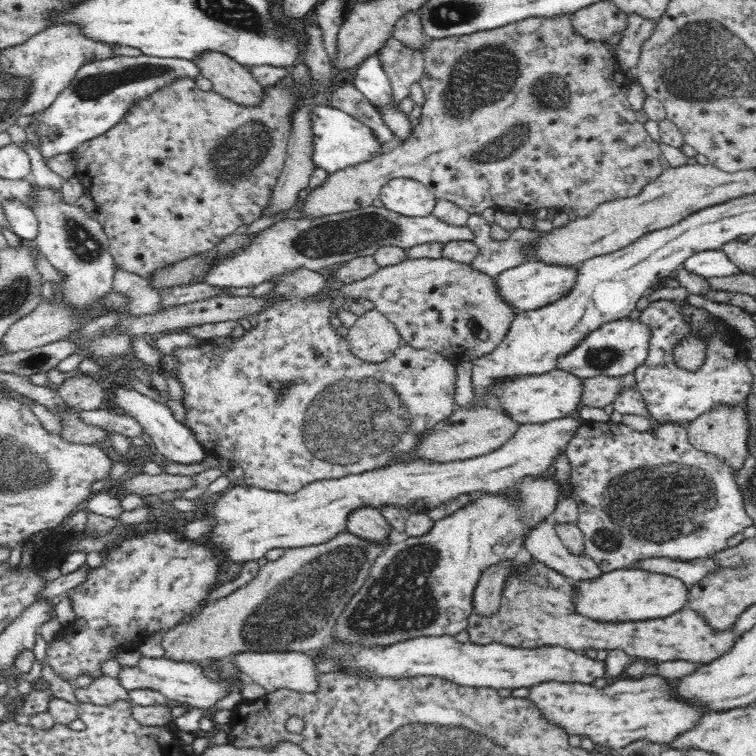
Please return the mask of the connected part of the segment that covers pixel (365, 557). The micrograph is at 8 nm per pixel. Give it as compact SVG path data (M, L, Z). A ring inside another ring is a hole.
M346 531L327 543L285 549L282 557L261 566L257 576L245 586L210 602L189 623L166 632L161 642L163 657L176 662L204 664L228 660L241 652L308 652L323 649L334 635L338 617L365 584L372 564L385 547L368 543Z

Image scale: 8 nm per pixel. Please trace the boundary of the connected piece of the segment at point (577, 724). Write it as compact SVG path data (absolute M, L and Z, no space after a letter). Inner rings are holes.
M659 674L645 679L619 677L604 688L581 682L546 681L528 689L526 699L538 707L538 713L548 723L564 729L568 736L589 738L594 745L613 754L642 738L661 744L672 742L704 715L700 709L670 695L666 691L666 679Z

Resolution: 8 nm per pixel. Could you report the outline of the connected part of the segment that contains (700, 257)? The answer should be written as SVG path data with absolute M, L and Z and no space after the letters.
M720 249L693 254L682 266L686 271L704 278L732 276L742 272Z

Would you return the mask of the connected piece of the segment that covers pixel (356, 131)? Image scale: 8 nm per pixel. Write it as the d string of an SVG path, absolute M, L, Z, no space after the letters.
M316 105L311 114L312 128L314 133L314 163L330 173L344 170L357 164L370 162L378 156L382 156L383 150L378 136L364 122L330 106Z

